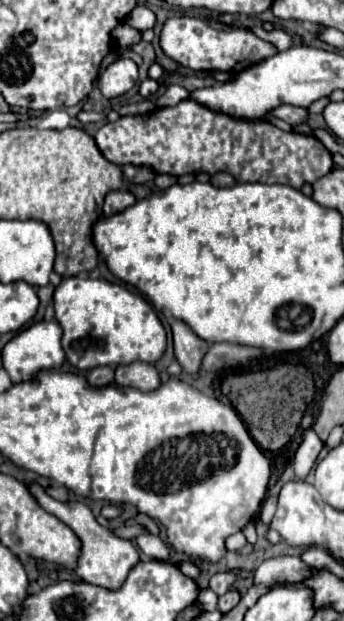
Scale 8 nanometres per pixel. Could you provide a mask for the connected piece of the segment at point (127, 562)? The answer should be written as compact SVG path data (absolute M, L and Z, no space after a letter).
M26 484L30 494L36 498L36 502L50 514L54 514L58 520L62 520L82 542L80 546L80 556L78 556L78 564L76 564L76 576L80 580L86 580L90 584L98 584L98 586L106 586L106 588L120 588L122 582L126 580L128 570L138 562L138 550L136 546L126 540L120 538L118 534L114 534L112 528L100 526L94 518L94 514L90 512L88 506L84 506L82 502L58 502L52 496L46 494L46 490L38 484Z

